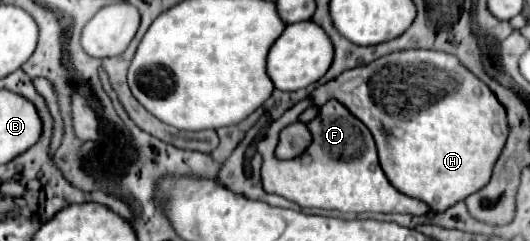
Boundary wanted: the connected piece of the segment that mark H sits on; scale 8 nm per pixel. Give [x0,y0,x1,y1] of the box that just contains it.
[311,50,509,212]

